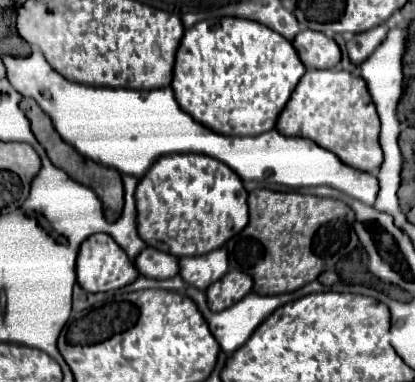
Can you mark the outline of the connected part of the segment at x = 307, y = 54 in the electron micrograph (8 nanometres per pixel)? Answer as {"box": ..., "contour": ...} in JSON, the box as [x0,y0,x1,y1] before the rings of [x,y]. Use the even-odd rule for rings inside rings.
{"box":[293,30,341,70],"contour":[[[301,30],[293,38],[293,46],[307,70],[335,68],[341,60],[337,42],[315,30]]]}

